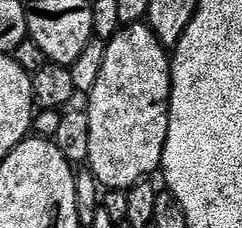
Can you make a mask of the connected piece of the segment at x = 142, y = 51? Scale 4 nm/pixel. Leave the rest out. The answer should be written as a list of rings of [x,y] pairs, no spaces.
[[[145,22],[122,26],[114,38],[105,43],[103,72],[95,80],[95,88],[87,95],[87,113],[91,120],[91,152],[88,169],[93,171],[98,183],[105,190],[133,189],[138,182],[146,181],[149,174],[157,174],[161,169],[161,157],[167,144],[169,131],[169,97],[173,87],[170,51],[155,36],[155,32]]]

